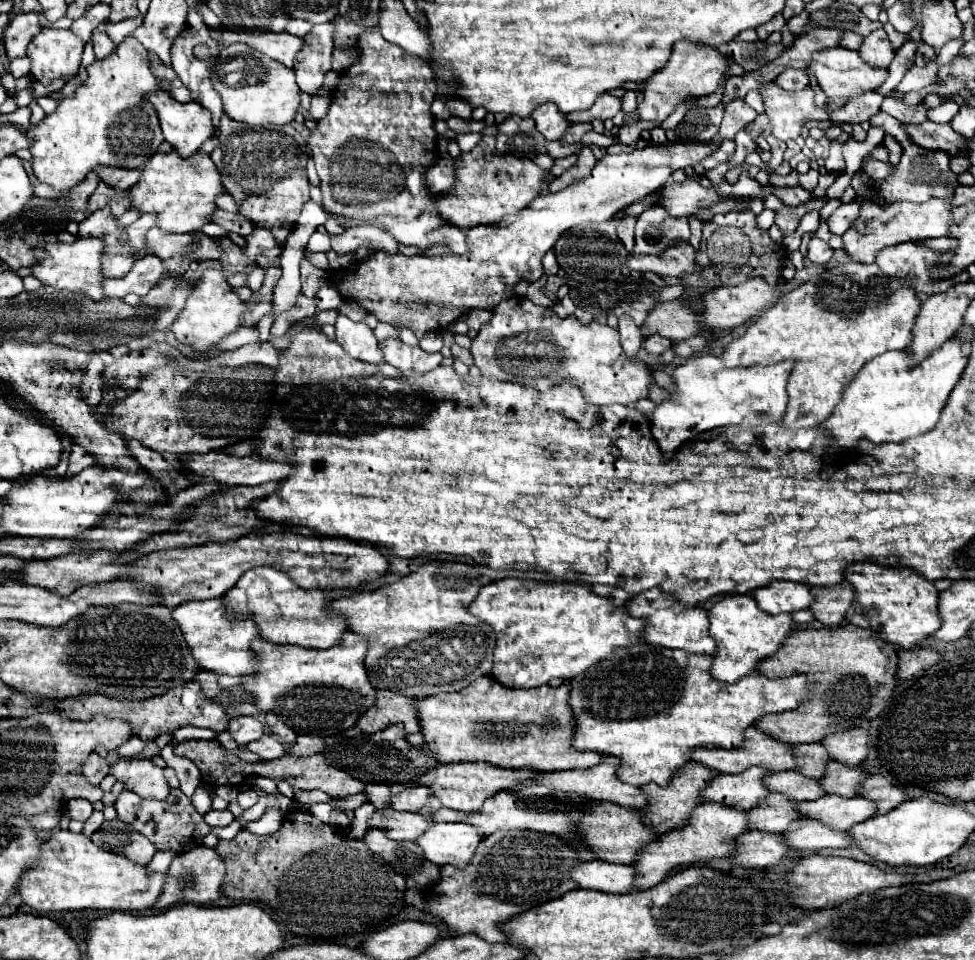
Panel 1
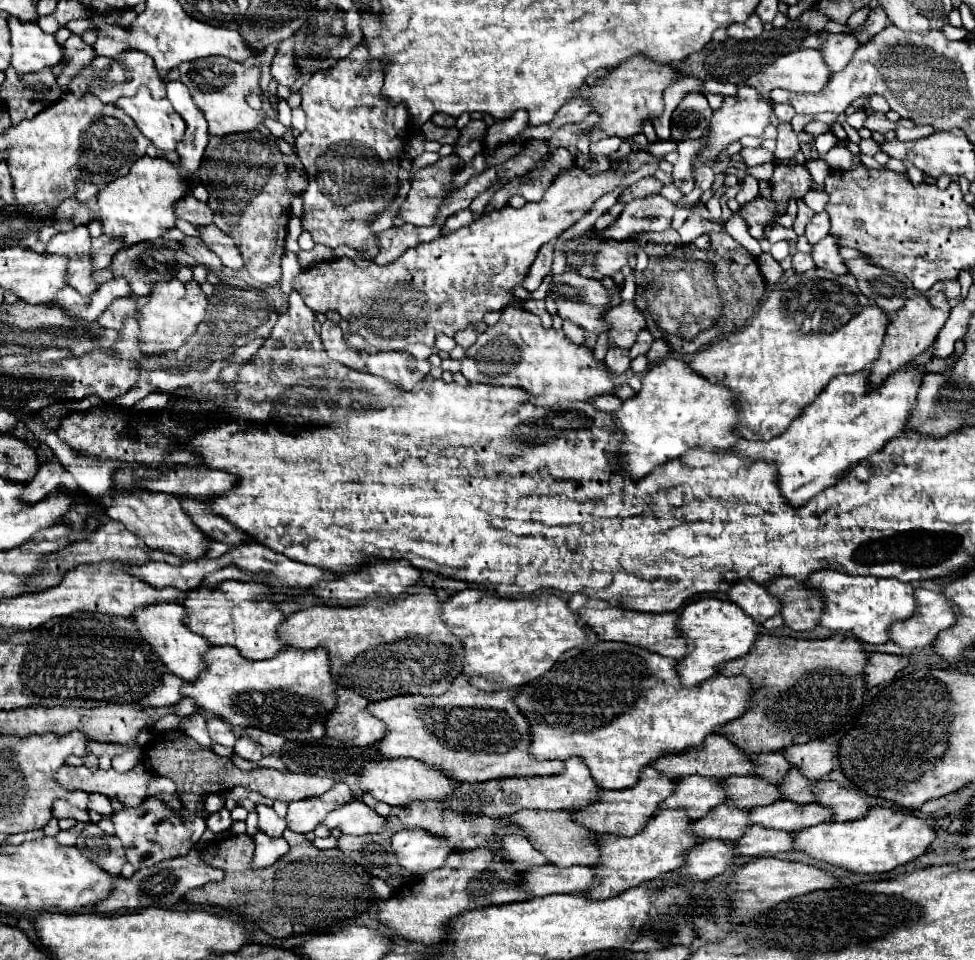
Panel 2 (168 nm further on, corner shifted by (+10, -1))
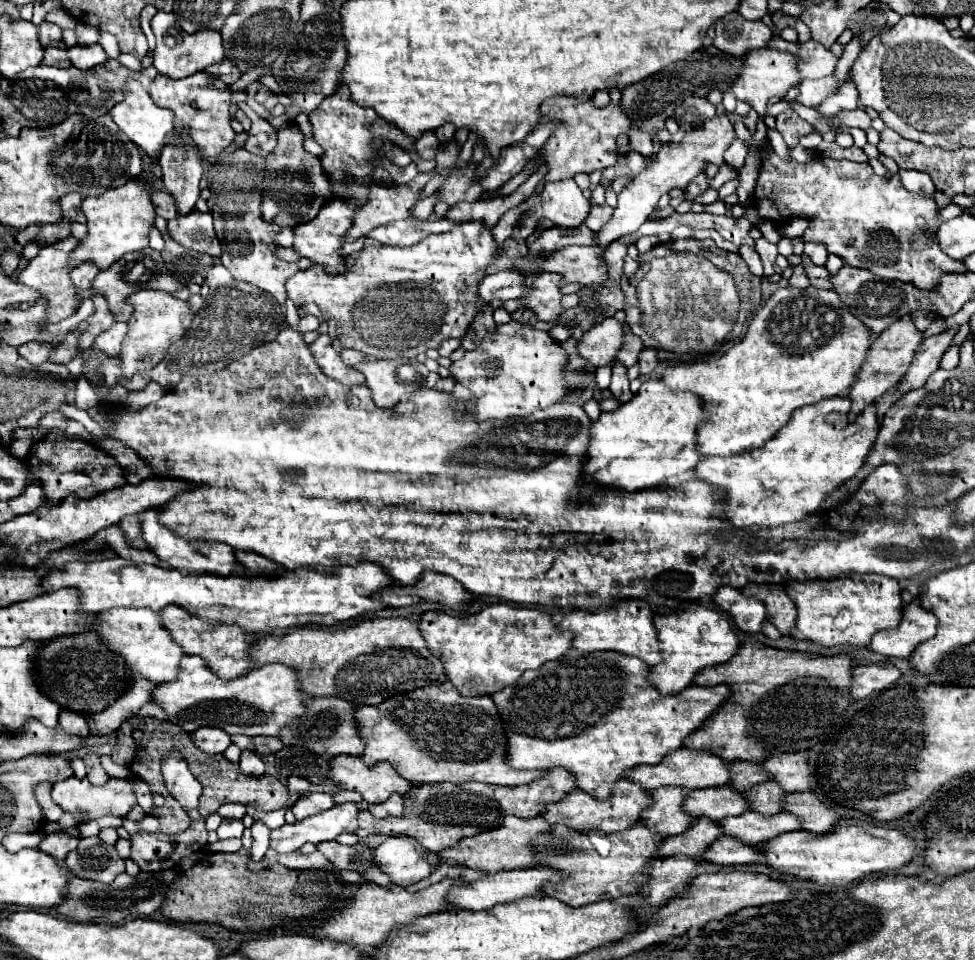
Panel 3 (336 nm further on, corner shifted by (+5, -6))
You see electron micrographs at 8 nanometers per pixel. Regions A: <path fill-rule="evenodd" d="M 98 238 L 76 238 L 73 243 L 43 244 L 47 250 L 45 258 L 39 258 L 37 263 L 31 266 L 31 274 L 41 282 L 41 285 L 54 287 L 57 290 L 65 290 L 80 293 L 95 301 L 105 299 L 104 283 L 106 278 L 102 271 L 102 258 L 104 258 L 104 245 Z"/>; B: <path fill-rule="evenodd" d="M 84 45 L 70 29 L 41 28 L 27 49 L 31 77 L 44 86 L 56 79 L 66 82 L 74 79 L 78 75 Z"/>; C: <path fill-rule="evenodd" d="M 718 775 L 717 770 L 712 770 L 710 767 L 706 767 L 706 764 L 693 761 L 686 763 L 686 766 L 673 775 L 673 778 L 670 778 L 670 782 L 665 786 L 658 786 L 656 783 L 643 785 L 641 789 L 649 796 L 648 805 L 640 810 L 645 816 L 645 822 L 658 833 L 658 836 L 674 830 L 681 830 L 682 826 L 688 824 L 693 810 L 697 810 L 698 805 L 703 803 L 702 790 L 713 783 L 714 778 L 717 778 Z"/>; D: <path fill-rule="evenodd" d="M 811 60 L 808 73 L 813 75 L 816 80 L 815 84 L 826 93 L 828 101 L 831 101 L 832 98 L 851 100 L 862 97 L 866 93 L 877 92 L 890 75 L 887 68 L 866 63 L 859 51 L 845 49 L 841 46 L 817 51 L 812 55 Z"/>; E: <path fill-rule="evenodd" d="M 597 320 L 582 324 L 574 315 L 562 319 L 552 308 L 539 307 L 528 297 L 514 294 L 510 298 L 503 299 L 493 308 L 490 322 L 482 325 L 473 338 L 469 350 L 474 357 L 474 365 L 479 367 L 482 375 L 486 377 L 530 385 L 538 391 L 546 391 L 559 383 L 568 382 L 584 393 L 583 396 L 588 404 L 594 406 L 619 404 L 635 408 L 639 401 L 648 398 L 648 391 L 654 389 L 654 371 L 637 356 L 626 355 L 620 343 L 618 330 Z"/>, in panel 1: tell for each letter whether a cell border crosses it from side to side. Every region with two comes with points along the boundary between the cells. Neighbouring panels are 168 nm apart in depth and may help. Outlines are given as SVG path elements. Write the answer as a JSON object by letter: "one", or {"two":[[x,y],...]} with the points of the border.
{"A":"one","B":"one","C":"one","D":"one","E":"one"}

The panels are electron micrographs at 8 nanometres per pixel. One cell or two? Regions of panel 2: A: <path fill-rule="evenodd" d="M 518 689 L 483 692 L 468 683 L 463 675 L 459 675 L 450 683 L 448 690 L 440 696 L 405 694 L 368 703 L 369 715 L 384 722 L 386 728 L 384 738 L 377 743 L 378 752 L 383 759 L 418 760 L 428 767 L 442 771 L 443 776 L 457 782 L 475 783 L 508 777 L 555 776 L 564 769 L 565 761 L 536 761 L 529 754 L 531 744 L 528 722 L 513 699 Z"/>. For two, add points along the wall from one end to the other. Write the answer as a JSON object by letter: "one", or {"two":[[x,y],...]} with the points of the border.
{"A":"one"}

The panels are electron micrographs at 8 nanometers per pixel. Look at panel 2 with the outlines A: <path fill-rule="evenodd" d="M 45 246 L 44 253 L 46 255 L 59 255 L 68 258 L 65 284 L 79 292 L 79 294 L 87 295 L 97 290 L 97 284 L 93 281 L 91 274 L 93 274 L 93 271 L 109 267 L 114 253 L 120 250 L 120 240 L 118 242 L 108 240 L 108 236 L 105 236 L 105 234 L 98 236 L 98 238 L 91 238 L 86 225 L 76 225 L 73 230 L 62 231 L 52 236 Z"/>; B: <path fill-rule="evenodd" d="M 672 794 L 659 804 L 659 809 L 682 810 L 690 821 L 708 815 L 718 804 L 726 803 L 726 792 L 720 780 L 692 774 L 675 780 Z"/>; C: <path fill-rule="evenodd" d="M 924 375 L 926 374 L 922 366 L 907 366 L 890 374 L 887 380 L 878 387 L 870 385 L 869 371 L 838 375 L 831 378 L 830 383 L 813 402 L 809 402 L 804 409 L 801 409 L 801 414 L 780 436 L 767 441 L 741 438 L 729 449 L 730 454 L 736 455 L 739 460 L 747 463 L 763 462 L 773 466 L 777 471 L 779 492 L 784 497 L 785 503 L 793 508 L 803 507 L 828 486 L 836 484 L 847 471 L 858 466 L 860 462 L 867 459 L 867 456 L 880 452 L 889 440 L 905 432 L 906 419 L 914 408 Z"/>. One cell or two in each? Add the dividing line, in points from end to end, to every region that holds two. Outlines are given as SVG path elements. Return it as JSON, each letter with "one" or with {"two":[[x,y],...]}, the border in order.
{"A":{"two":[[91,238],[89,257],[93,270]]},"B":"one","C":"one"}

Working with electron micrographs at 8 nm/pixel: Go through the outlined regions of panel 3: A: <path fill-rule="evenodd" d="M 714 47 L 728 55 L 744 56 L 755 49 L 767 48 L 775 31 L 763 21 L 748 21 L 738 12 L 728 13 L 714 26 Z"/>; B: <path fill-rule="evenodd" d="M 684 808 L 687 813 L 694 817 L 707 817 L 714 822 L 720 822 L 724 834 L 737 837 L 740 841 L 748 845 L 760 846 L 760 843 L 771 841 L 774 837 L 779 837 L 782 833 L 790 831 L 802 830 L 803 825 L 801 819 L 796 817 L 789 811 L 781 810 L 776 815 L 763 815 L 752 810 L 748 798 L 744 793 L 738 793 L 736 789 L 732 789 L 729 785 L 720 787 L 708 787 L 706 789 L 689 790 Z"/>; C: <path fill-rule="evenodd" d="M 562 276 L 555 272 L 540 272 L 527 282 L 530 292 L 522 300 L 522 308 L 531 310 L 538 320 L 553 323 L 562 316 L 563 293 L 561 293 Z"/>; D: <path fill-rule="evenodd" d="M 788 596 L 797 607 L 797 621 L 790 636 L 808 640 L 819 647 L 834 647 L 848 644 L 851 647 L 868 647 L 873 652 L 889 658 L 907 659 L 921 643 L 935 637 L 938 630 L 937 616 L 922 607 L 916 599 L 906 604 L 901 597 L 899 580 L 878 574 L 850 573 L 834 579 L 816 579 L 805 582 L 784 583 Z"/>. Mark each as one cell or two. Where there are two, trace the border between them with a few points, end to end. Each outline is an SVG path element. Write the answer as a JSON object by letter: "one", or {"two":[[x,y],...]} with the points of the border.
{"A":"one","B":{"two":[[751,810],[735,816],[719,821]]},"C":"one","D":{"two":[[905,605],[898,624],[894,627],[878,630],[871,637],[868,646]]}}

